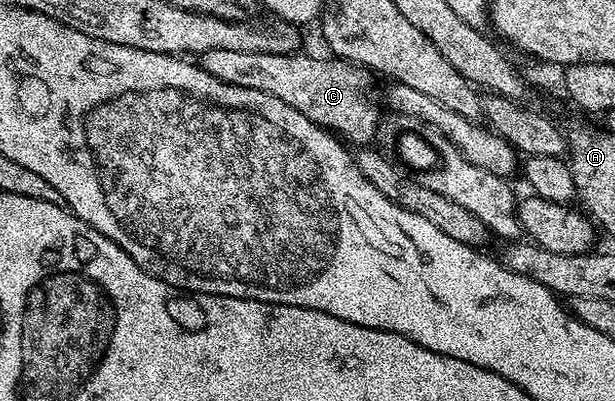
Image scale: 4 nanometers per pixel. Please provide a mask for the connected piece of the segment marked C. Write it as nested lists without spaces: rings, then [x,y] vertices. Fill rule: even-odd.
[[[209,50],[208,52],[200,52],[197,56],[197,63],[199,67],[204,68],[209,74],[213,74],[213,78],[221,78],[221,82],[229,82],[230,84],[236,84],[237,86],[245,86],[249,90],[261,90],[265,94],[273,94],[273,98],[281,98],[281,102],[285,102],[285,106],[293,106],[293,110],[297,110],[301,114],[305,114],[305,118],[309,118],[313,123],[319,125],[321,128],[326,128],[328,132],[342,138],[348,145],[354,146],[354,144],[363,144],[359,146],[367,146],[371,139],[375,136],[375,131],[379,128],[379,108],[380,105],[377,103],[375,105],[375,100],[371,97],[371,79],[373,79],[372,73],[366,68],[362,68],[360,64],[351,64],[347,60],[341,60],[338,58],[326,58],[327,60],[322,60],[319,56],[303,56],[304,54],[261,54],[260,52],[250,52],[249,50]]]

